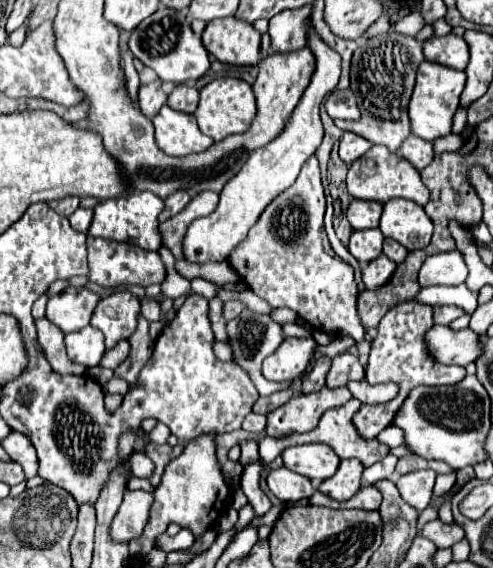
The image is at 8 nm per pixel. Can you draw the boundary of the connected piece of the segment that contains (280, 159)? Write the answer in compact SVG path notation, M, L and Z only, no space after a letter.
M309 20L309 42L307 42L307 46L315 56L315 72L311 76L311 82L309 82L301 102L293 110L291 120L287 122L281 136L277 136L267 146L257 148L249 156L245 166L225 184L215 212L205 216L205 218L197 218L195 222L191 222L191 226L187 228L185 240L183 240L183 252L185 252L185 258L189 262L203 264L207 260L213 260L213 262L227 260L231 250L247 236L249 228L257 222L257 218L265 210L265 206L277 194L281 194L285 188L289 188L295 182L303 162L311 154L315 154L315 150L319 148L319 144L323 140L323 124L321 124L321 118L319 118L319 106L321 106L323 98L329 92L333 92L333 88L339 82L341 56L321 40L321 36L315 32L311 20Z

